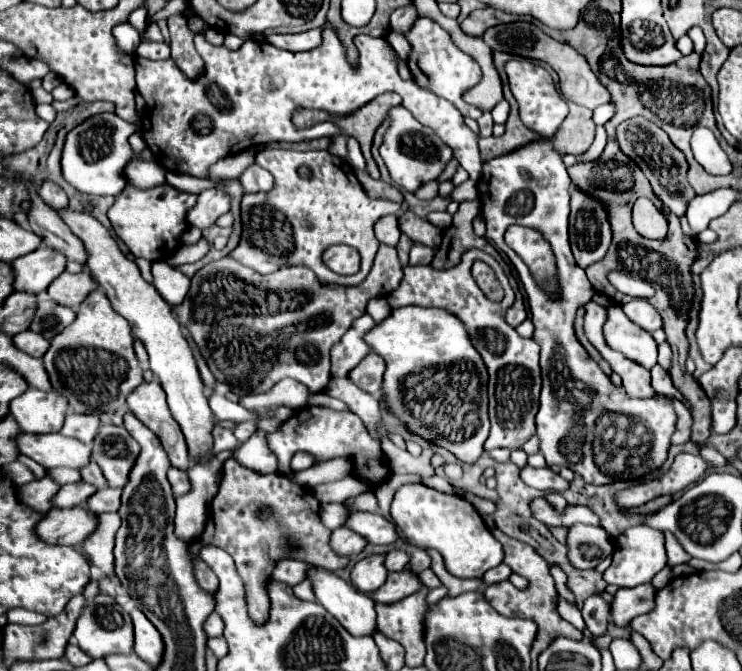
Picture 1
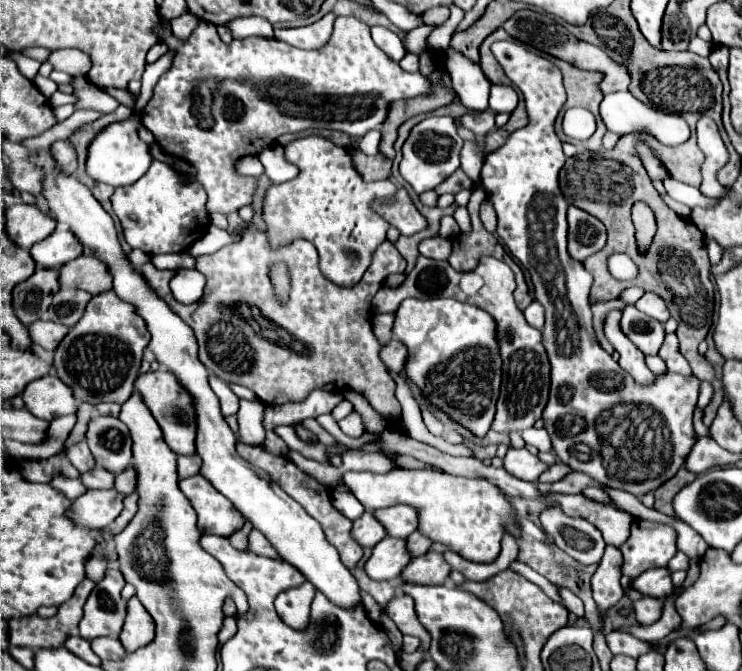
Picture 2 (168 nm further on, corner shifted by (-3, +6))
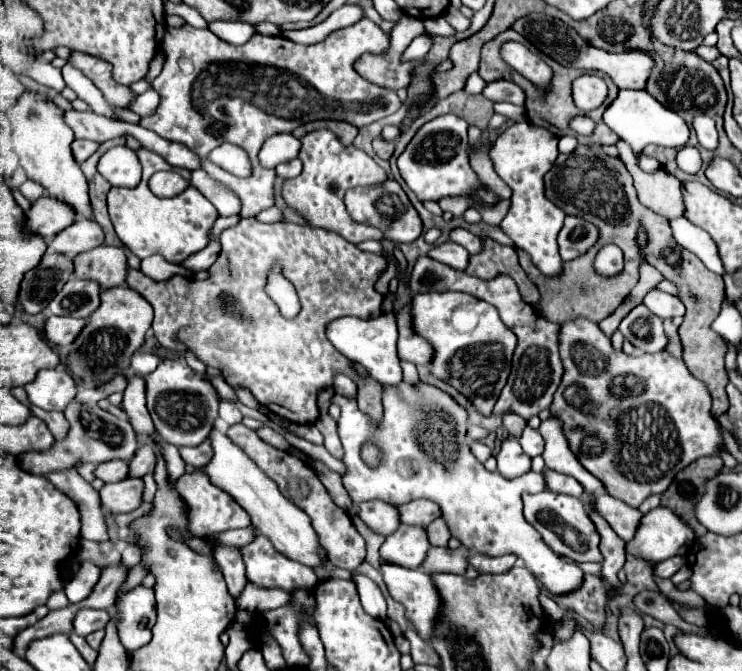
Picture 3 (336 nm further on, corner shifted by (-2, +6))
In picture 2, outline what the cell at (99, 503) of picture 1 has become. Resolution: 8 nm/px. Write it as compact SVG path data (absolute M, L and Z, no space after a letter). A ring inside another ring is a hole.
M129 465L125 471L121 471L121 473L117 475L115 489L121 491L121 493L125 493L125 495L129 495L129 493L135 491L135 487L137 487L137 471L135 471L135 467Z

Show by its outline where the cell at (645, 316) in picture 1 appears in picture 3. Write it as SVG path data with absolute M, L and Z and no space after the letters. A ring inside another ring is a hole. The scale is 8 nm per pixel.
M652 289L646 297L644 297L644 305L658 315L660 319L672 319L676 315L684 315L684 305L678 297L664 293L664 291L656 291Z

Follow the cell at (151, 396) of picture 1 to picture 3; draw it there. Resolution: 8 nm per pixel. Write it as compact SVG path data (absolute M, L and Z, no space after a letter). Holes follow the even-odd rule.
M164 359L156 367L156 371L144 377L144 381L148 411L158 435L166 443L172 443L174 447L196 447L206 441L212 431L214 419L218 417L218 393L204 377L200 377L180 361Z

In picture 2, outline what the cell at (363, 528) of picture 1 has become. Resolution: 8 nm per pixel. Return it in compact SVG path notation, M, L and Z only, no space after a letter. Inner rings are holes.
M393 505L387 509L375 511L377 519L387 529L387 535L393 537L409 537L419 527L419 513L411 505Z

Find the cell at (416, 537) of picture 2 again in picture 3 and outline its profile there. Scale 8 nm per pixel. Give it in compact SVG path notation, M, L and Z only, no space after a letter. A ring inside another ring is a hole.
M444 519L432 521L426 527L426 535L428 535L428 541L430 541L432 547L446 547L446 543L450 539L450 533L448 533L448 527L446 527Z

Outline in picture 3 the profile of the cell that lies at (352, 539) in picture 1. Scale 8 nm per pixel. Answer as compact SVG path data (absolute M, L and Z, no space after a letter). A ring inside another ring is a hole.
M366 501L358 505L358 517L378 535L390 535L400 525L398 509L382 501Z

